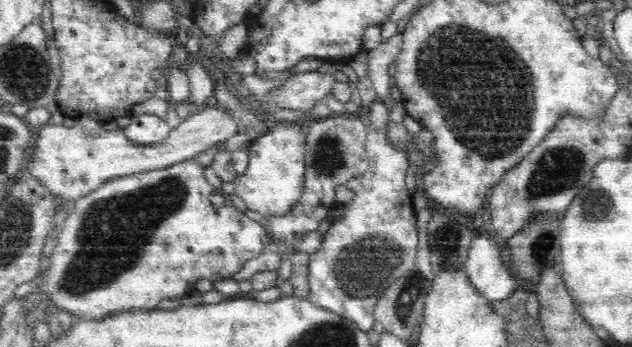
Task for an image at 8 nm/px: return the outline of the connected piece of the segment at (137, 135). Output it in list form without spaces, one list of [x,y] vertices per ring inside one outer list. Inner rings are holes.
[[[132,112],[130,124],[124,131],[136,142],[157,142],[164,138],[169,130],[170,126],[166,123],[166,118],[157,114],[136,115]]]

